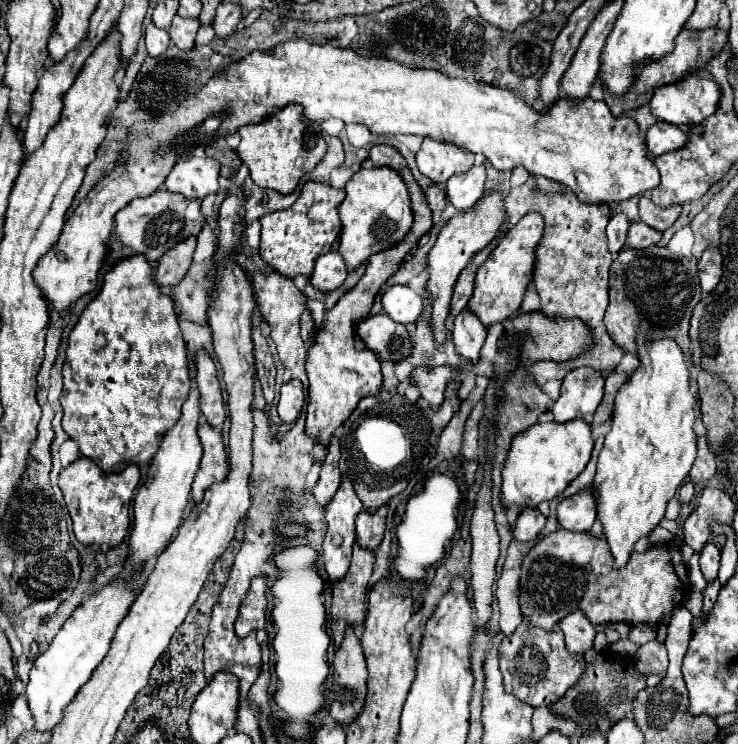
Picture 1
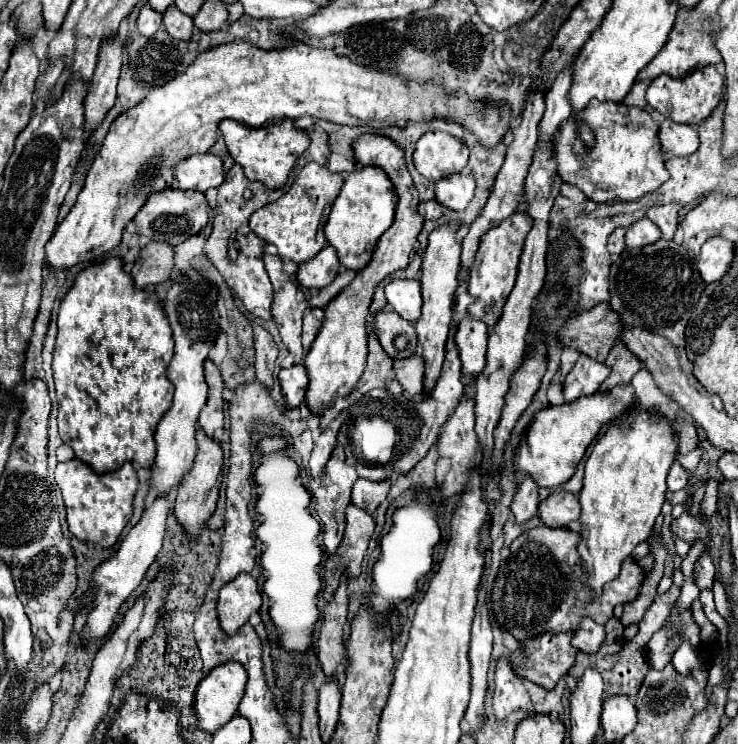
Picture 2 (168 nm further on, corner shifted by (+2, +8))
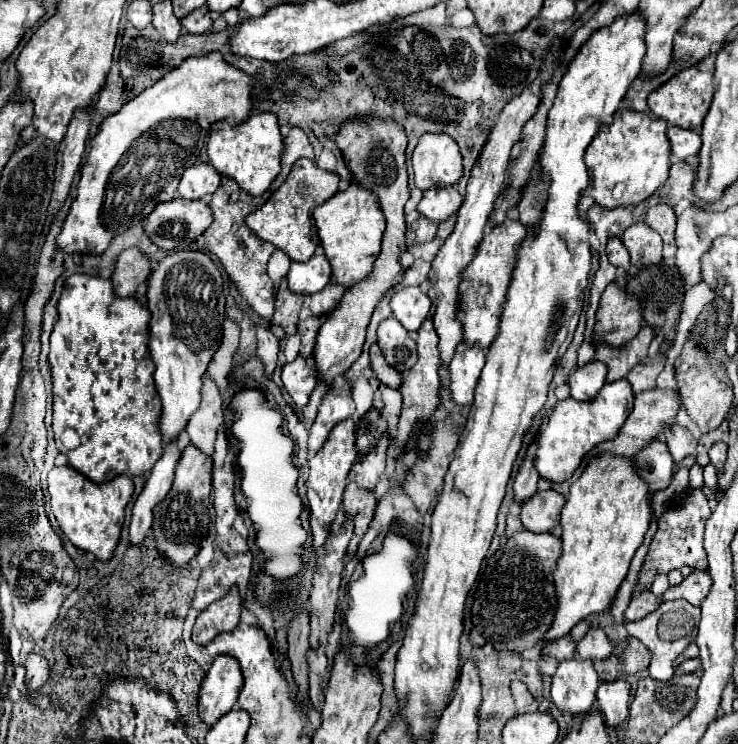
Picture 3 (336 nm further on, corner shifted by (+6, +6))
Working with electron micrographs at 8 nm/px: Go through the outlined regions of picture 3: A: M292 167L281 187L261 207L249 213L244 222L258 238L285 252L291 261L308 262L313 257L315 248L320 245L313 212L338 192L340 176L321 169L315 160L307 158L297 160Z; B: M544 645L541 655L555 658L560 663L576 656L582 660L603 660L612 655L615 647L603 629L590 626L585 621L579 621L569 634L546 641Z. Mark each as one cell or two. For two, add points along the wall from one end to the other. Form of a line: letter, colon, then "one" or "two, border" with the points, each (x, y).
A: one
B: two, border (591, 626), (576, 644), (576, 655)

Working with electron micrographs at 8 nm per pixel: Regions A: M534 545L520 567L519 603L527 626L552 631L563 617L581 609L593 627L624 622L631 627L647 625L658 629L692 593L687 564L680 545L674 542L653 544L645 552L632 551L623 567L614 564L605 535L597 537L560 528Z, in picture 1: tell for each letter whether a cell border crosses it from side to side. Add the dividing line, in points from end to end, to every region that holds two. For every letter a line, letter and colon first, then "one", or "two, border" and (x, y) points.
A: one

